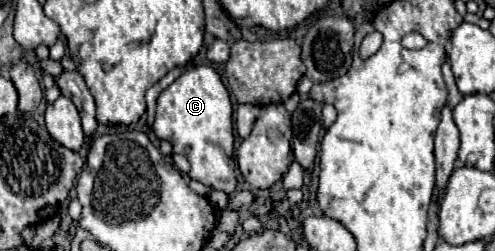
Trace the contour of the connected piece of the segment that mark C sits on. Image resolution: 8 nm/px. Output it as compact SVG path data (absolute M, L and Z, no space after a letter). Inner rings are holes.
M194 66L186 70L180 78L176 78L160 96L156 106L156 120L154 120L154 134L160 140L168 140L172 144L174 154L184 154L190 160L190 172L188 176L192 180L198 180L214 190L222 190L226 194L232 194L236 188L236 160L234 156L234 127L233 108L230 102L230 94L226 86L222 84L218 72L210 66Z

